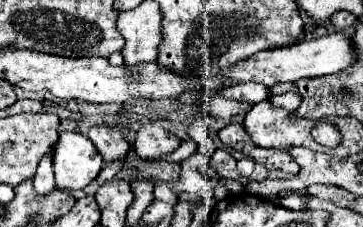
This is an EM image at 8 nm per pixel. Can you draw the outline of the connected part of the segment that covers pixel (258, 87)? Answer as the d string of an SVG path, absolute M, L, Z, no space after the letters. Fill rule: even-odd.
M243 83L222 90L222 96L229 100L244 100L255 105L267 99L270 90L261 83Z

